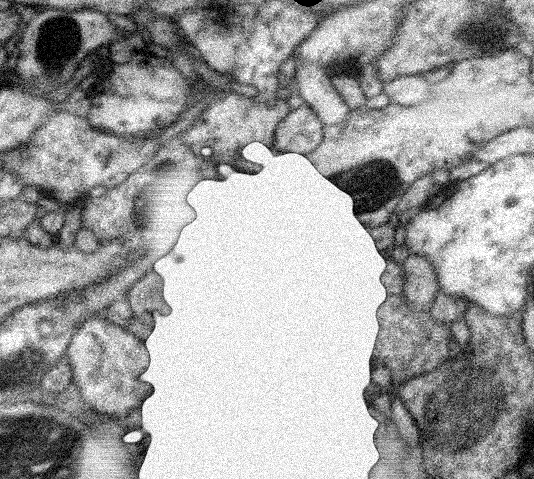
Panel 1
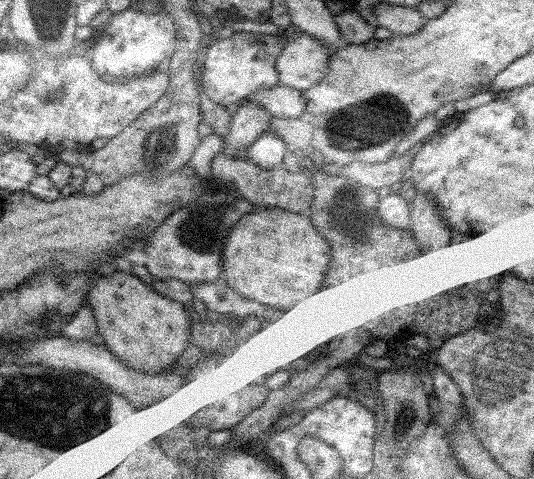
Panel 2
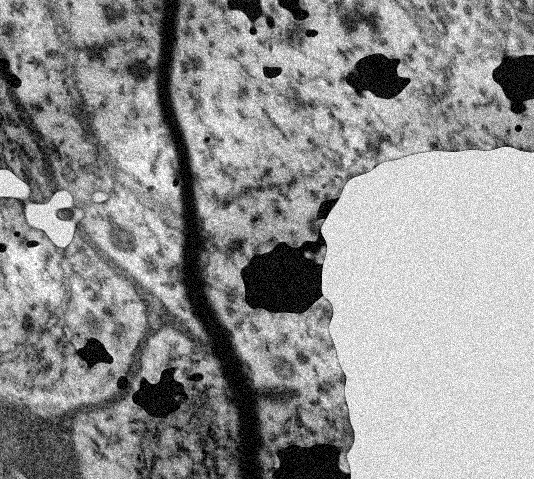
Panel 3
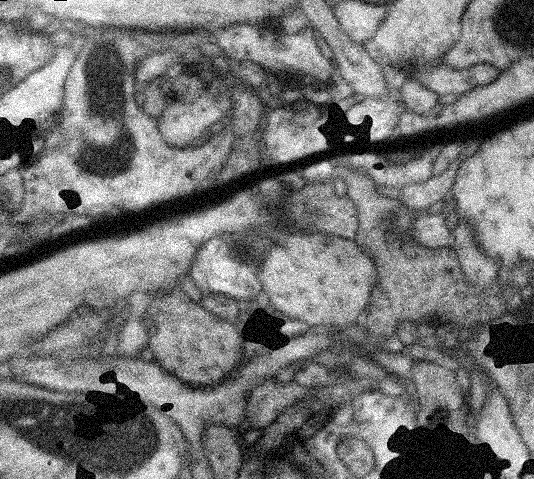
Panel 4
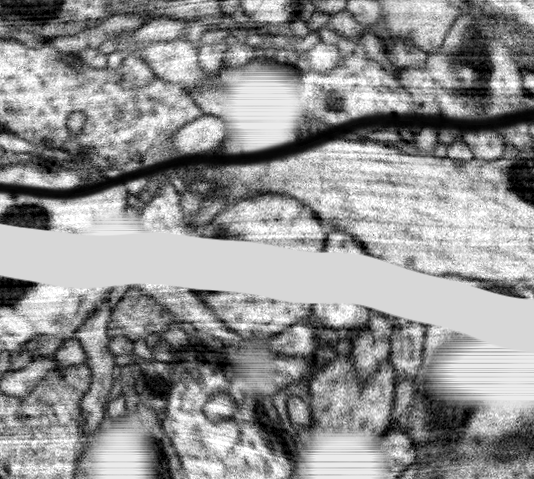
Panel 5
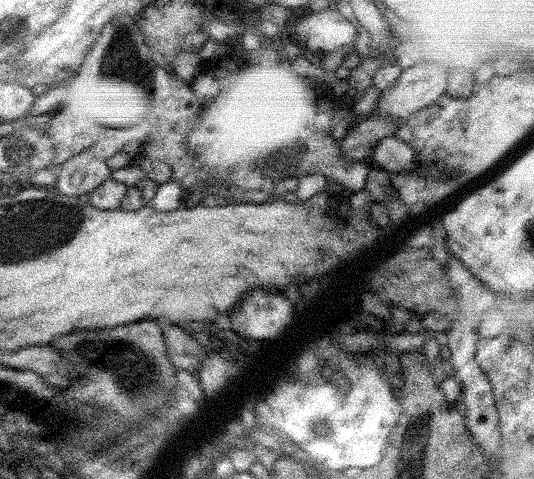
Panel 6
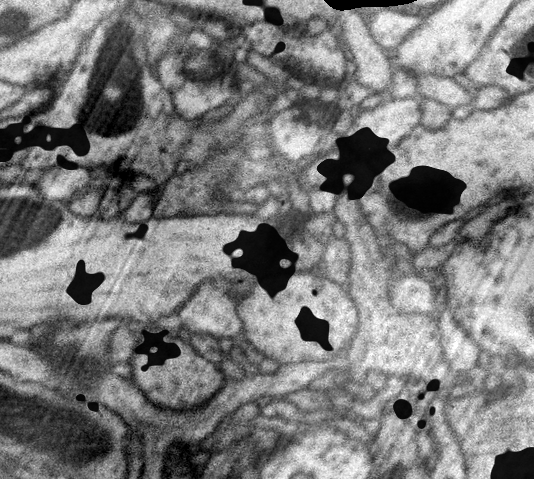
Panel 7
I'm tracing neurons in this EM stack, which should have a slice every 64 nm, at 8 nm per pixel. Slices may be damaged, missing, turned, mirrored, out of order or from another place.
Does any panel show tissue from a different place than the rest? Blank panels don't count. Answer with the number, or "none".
3

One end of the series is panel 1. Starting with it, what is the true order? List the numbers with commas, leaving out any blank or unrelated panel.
1, 2, 4, 7, 6, 5

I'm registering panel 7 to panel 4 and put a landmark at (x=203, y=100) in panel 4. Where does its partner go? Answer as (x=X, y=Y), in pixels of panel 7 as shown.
(x=216, y=83)

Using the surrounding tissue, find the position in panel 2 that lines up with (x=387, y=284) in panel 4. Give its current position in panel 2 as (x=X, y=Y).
(x=339, y=263)

